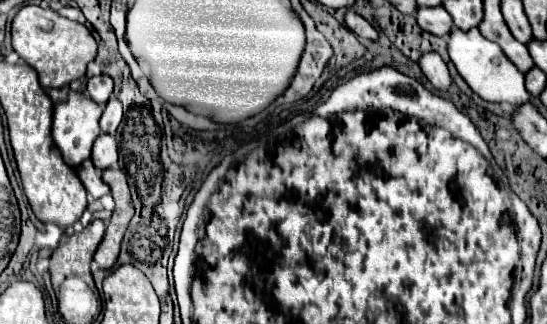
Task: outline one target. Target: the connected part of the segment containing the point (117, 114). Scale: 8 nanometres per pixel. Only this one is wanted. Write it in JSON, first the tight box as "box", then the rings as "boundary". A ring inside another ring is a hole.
{"box":[100,98,122,134],"boundary":[[[110,98],[108,104],[106,104],[106,108],[104,108],[104,114],[100,118],[102,132],[114,134],[116,128],[118,128],[118,124],[120,124],[120,120],[122,120],[122,104],[120,104],[118,98]]]}

